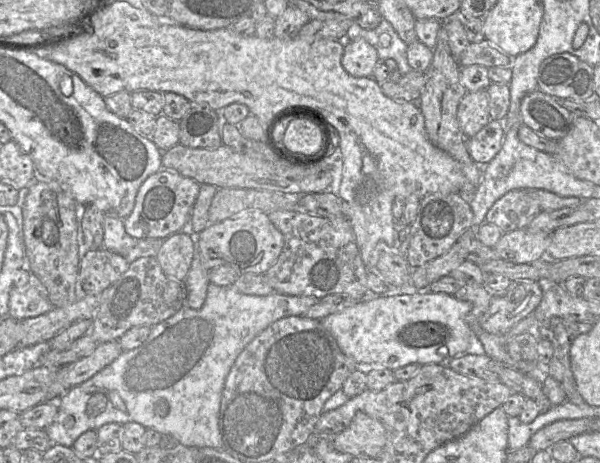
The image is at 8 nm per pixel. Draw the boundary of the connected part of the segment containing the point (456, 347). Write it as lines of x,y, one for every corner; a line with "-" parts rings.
417,291
393,295
377,295
366,292
365,298
343,310
320,319
323,327
333,336
340,350
357,364
384,366
395,370
408,364
441,364
462,354
484,355
485,351
477,336
467,324
466,317
472,309
468,301
456,299
446,293

